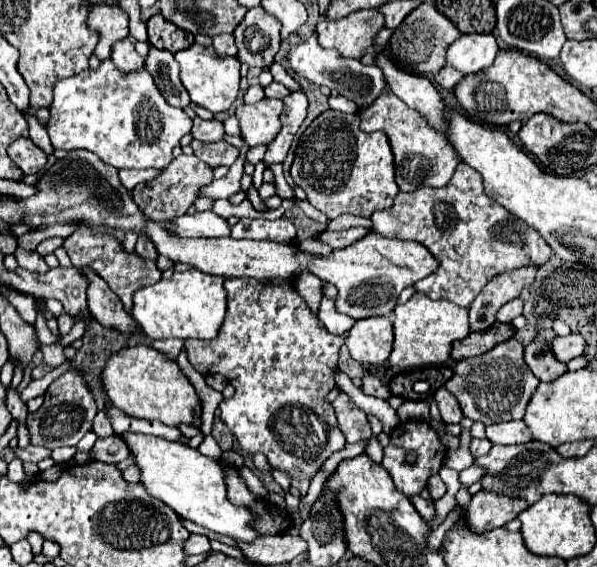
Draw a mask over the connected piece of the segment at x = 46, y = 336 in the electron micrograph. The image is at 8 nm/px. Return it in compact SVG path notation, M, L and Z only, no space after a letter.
M38 312L36 316L36 333L42 345L54 344L58 341L58 337L54 336L46 326L47 320L42 312Z

